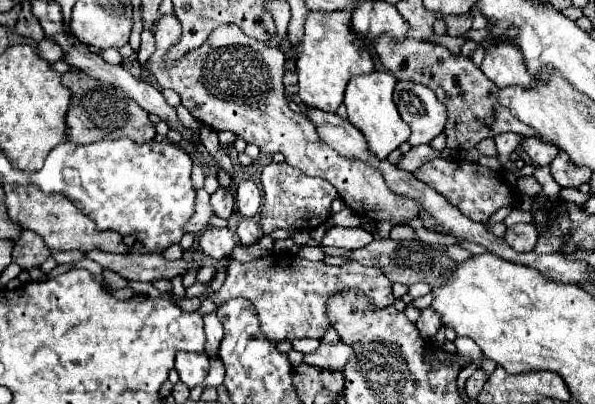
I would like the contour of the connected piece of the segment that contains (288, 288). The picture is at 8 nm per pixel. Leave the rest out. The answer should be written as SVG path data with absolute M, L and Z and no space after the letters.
M265 255L249 263L231 259L227 265L227 277L223 287L213 293L215 303L221 305L233 297L253 301L261 329L271 343L293 341L299 337L323 339L331 321L327 317L327 299L343 289L353 289L359 283L359 291L371 299L375 309L383 309L395 303L391 293L391 281L377 267L365 267L361 263L347 263L343 267L331 267L323 261L307 261L295 255Z

